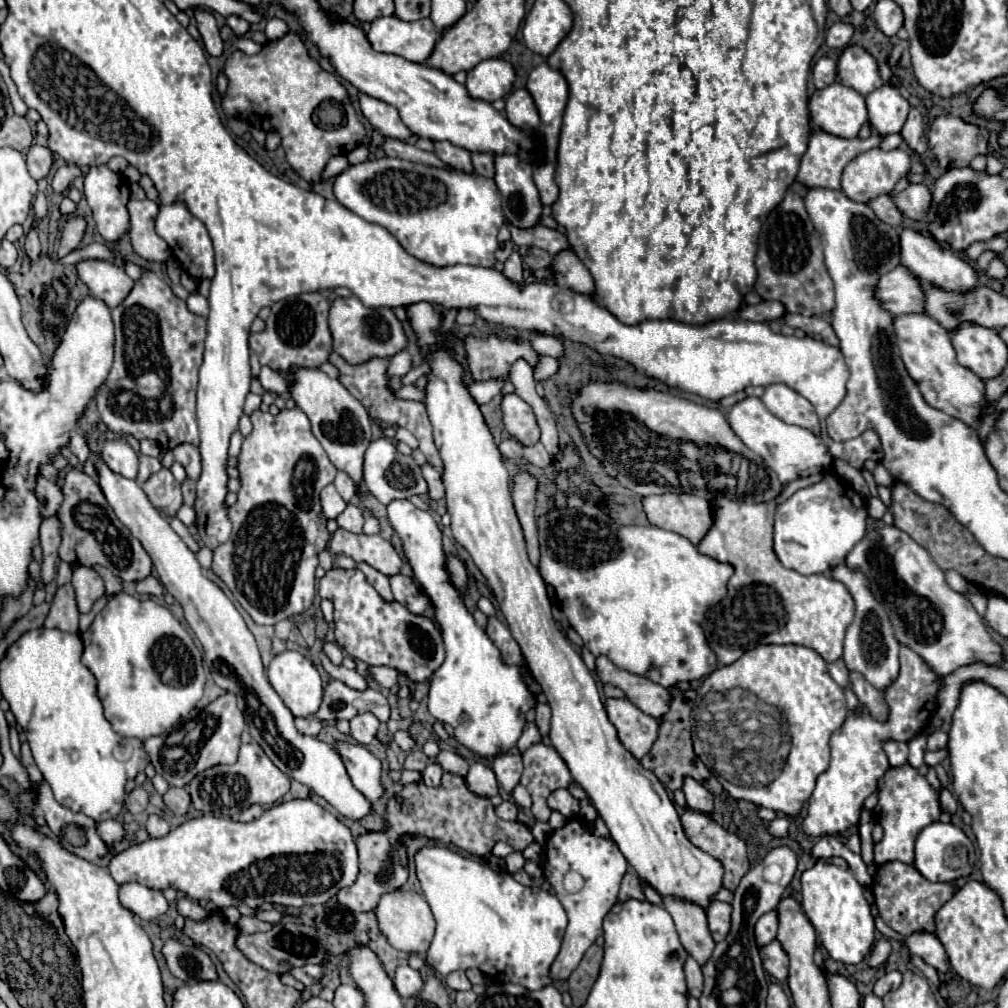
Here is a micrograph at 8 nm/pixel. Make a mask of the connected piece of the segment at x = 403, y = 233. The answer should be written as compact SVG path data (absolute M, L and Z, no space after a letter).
M375 158L349 166L333 182L333 194L347 210L385 226L417 260L431 266L495 266L497 230L503 226L501 196L493 180L447 172L401 158Z

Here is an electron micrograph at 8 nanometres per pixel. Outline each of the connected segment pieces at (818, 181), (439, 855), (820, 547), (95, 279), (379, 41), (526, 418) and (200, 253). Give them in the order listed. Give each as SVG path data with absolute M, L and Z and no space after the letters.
M817 130L811 138L809 138L809 146L807 146L807 152L803 154L801 158L801 164L799 164L799 174L797 174L797 182L801 182L805 188L829 188L829 190L839 190L841 186L841 172L843 168L859 154L871 150L871 148L877 148L881 144L881 136L879 134L873 134L865 140L859 140L859 138L839 138L839 136L833 136L833 134L827 134L823 130Z
M421 848L415 856L415 866L425 900L437 922L435 938L427 950L427 964L439 976L447 976L453 970L479 968L489 976L495 976L503 982L517 982L531 991L553 984L553 980L549 978L549 968L559 954L567 926L567 914L553 894L541 888L523 886L513 880L509 872L495 872L483 860L465 858L449 848Z
M827 472L821 482L807 486L803 490L797 490L789 500L777 506L775 510L775 554L785 568L797 570L799 574L817 574L825 570L831 572L835 566L839 566L839 562L845 560L851 548L863 538L865 522L867 522L865 500L849 484L845 484L837 474Z
M105 260L77 262L77 276L87 284L91 294L103 300L109 308L119 306L133 288L133 280L125 274L123 266Z
M397 16L373 20L367 36L377 52L399 54L411 62L427 62L439 38L431 18L405 22Z
M505 394L501 398L503 424L507 432L519 440L523 446L533 446L539 442L539 426L533 416L531 406L517 394Z
M169 204L169 206L161 206L159 216L155 220L155 228L157 234L169 244L169 248L173 250L175 258L179 260L181 268L201 280L201 278L213 278L215 276L215 264L213 264L213 244L209 238L209 232L205 228L205 224L201 220L197 220L183 204Z

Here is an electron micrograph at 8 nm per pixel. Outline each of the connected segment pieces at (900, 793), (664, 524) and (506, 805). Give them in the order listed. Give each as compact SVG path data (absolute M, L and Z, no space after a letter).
M909 762L895 768L887 768L887 772L877 782L877 792L879 792L879 802L875 806L875 814L877 814L875 820L883 826L883 838L875 844L875 864L881 866L883 862L891 862L891 860L913 864L915 862L913 846L917 834L931 822L939 820L941 814L939 792Z
M659 494L643 500L645 514L653 526L677 532L695 546L713 526L713 500L693 494Z
M505 800L503 804L499 804L499 806L495 808L495 812L497 812L497 816L503 818L503 820L517 820L517 806L515 806L515 802L511 802L511 800Z

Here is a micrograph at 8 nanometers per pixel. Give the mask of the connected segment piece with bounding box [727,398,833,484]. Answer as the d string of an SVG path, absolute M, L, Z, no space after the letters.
M745 398L745 400L737 402L731 408L731 412L727 414L727 422L735 430L735 434L741 438L741 442L745 446L749 446L755 454L759 454L771 470L775 470L775 474L779 476L779 480L783 484L787 484L795 478L801 478L801 476L809 476L813 472L827 470L833 462L831 454L827 452L827 448L819 436L815 436L813 432L809 432L805 428L797 428L795 424L787 424L787 422L779 420L769 410L765 410L765 406L759 398Z

